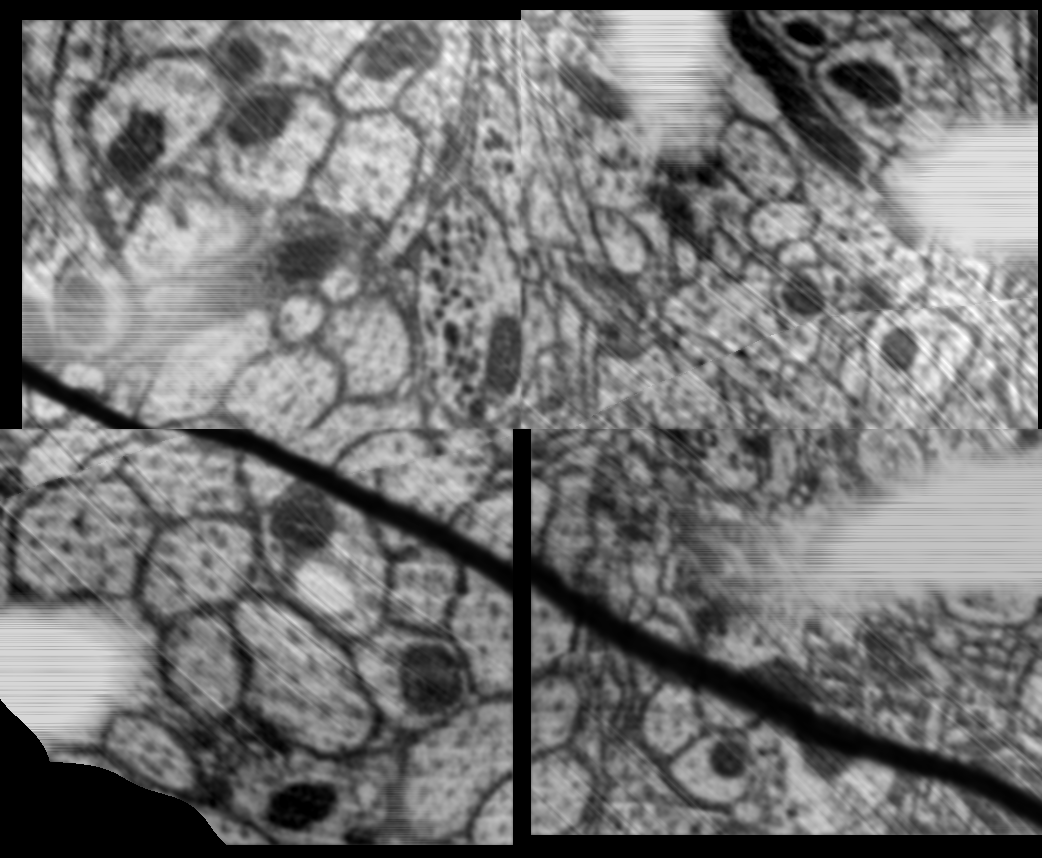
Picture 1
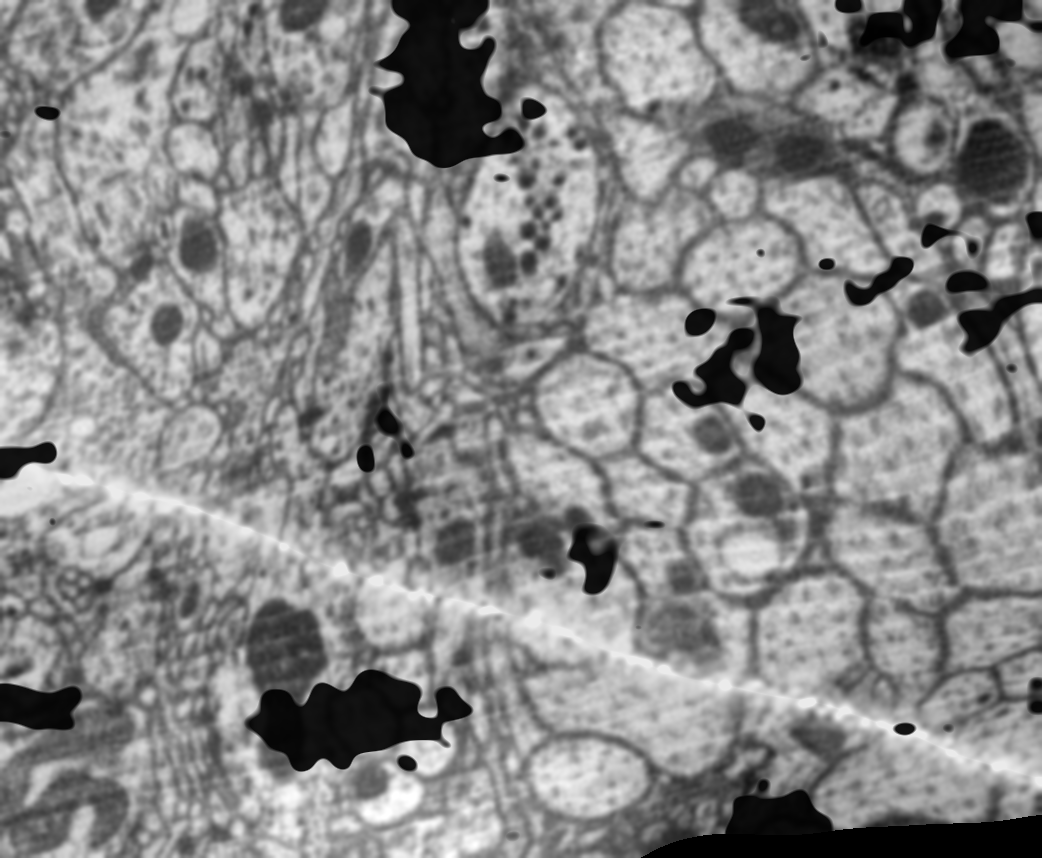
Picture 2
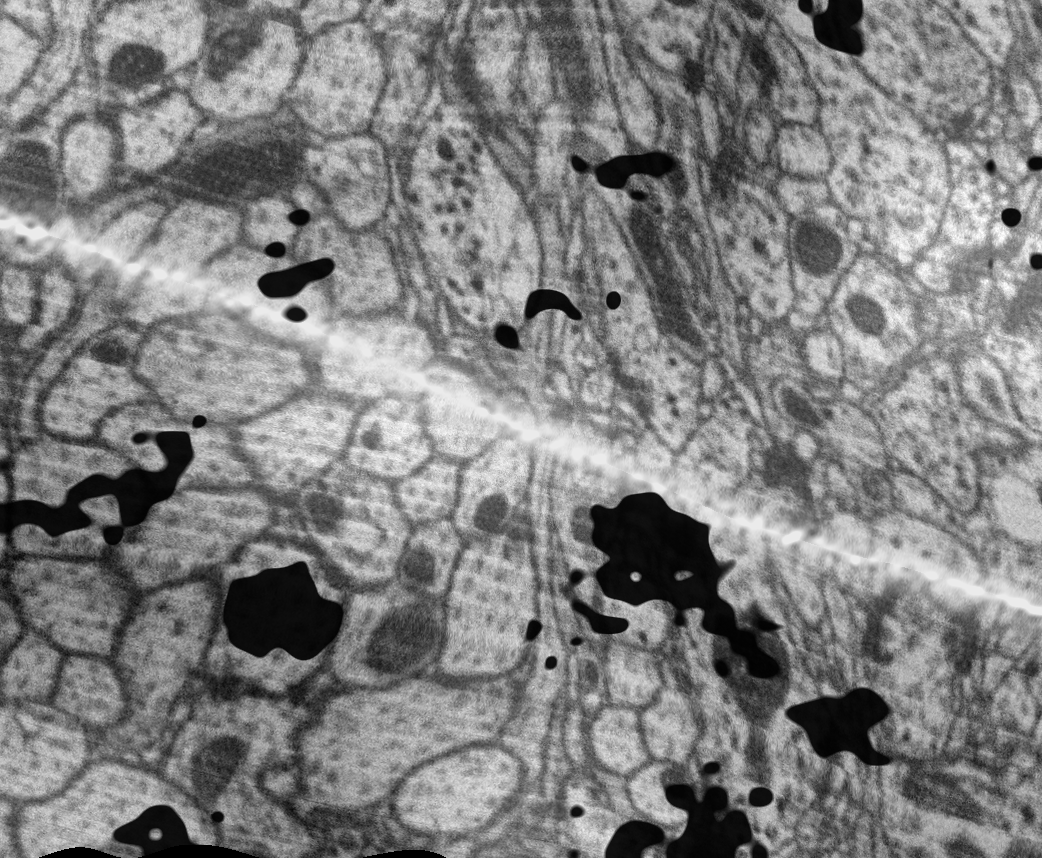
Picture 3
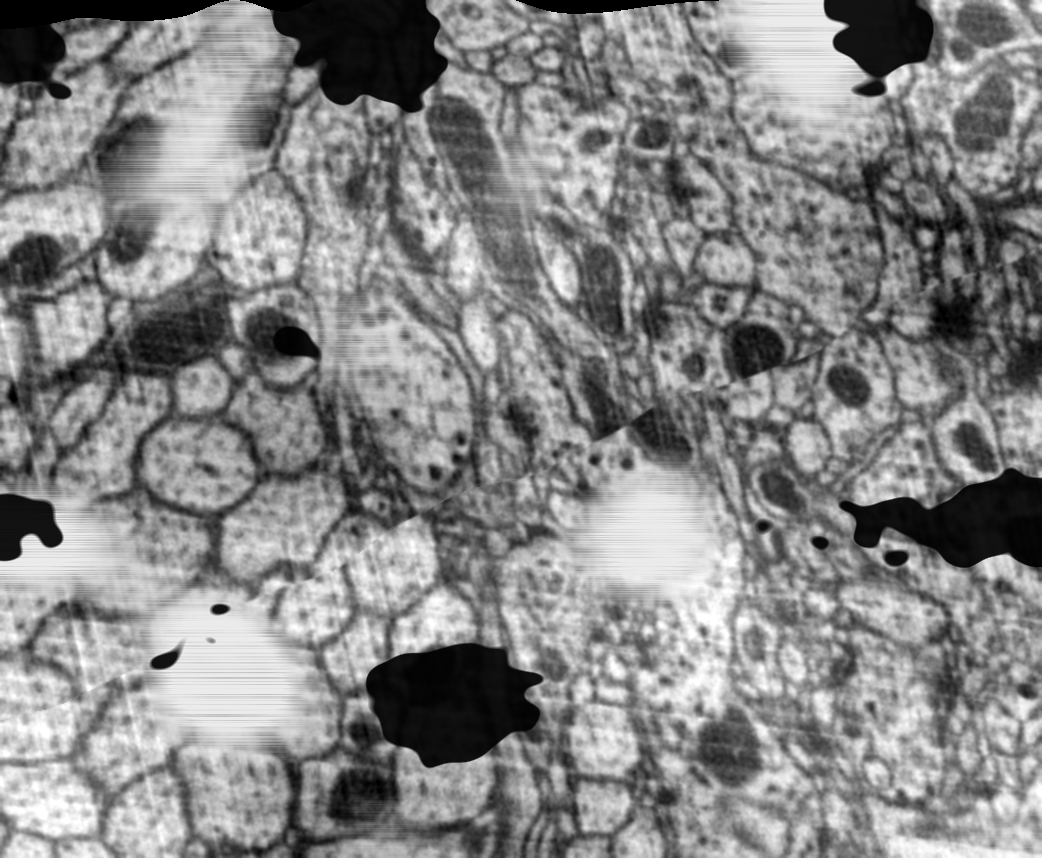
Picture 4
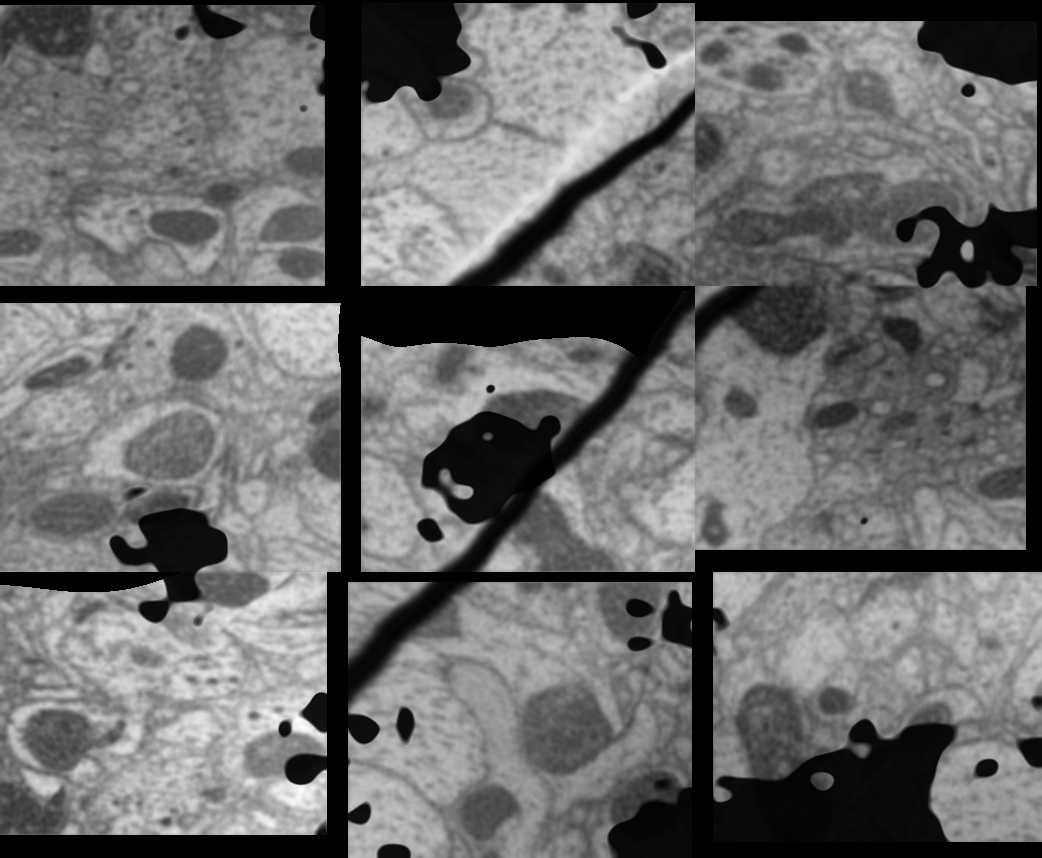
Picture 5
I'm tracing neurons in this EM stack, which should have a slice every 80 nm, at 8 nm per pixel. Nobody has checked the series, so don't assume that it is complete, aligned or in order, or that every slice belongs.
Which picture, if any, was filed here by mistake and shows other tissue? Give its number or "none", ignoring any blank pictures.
5

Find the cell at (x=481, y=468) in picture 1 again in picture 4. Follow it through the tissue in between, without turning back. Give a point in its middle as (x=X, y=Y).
(x=394, y=561)

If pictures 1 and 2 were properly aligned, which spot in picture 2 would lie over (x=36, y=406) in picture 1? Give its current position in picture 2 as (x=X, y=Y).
(x=1005, y=268)

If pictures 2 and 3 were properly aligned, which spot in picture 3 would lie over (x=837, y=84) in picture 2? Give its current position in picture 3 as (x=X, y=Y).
(x=181, y=100)

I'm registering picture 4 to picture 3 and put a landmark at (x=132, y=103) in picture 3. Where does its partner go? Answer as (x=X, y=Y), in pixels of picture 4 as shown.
(x=48, y=291)

